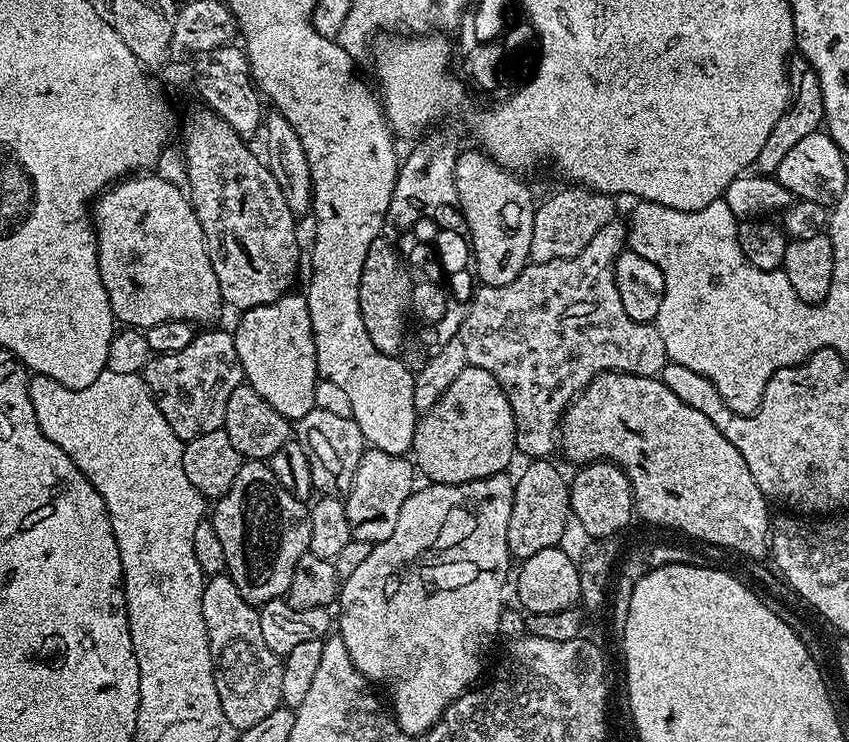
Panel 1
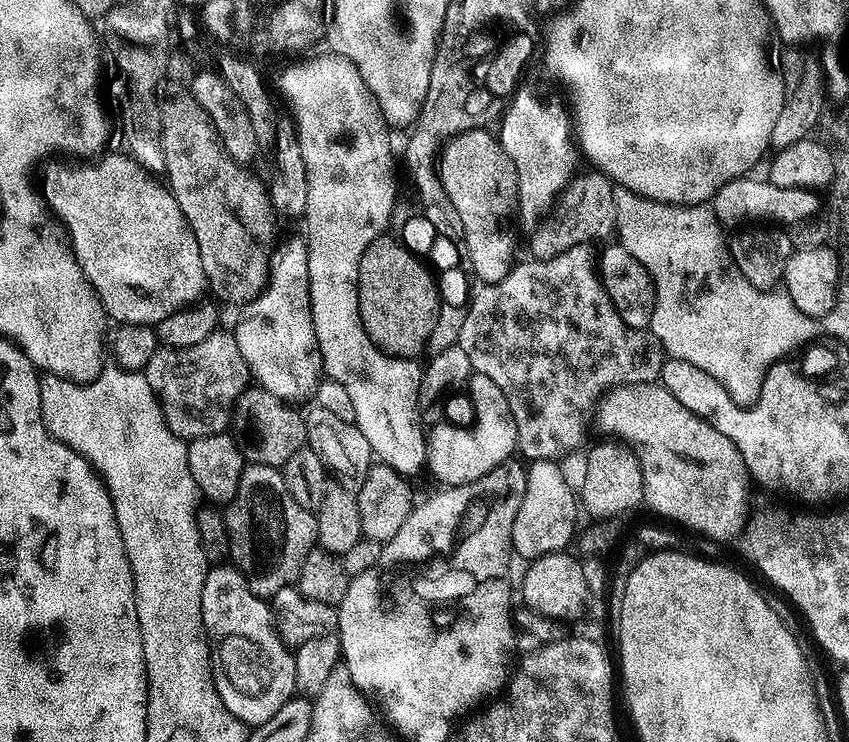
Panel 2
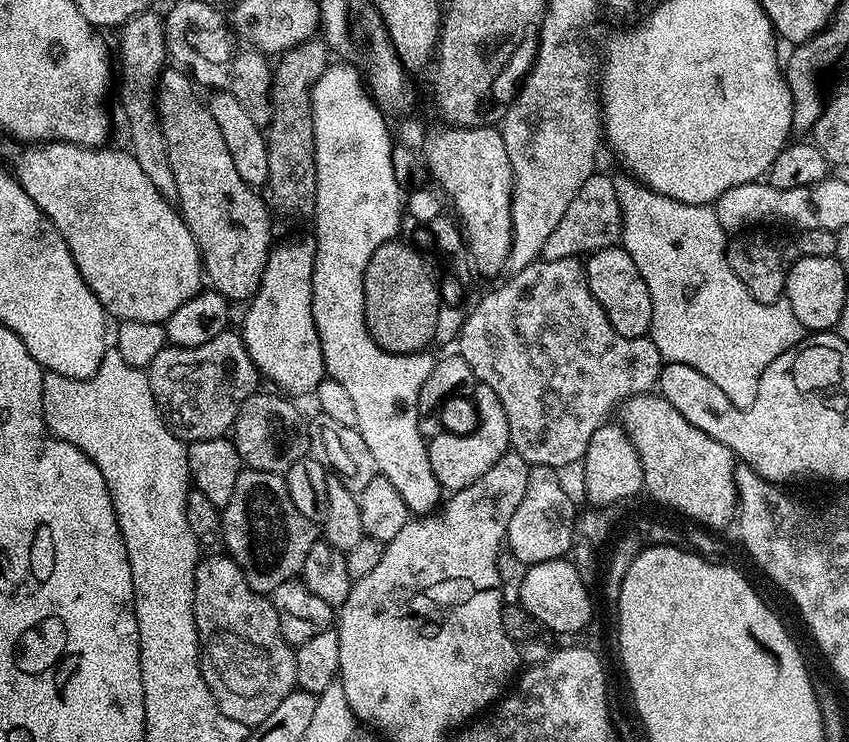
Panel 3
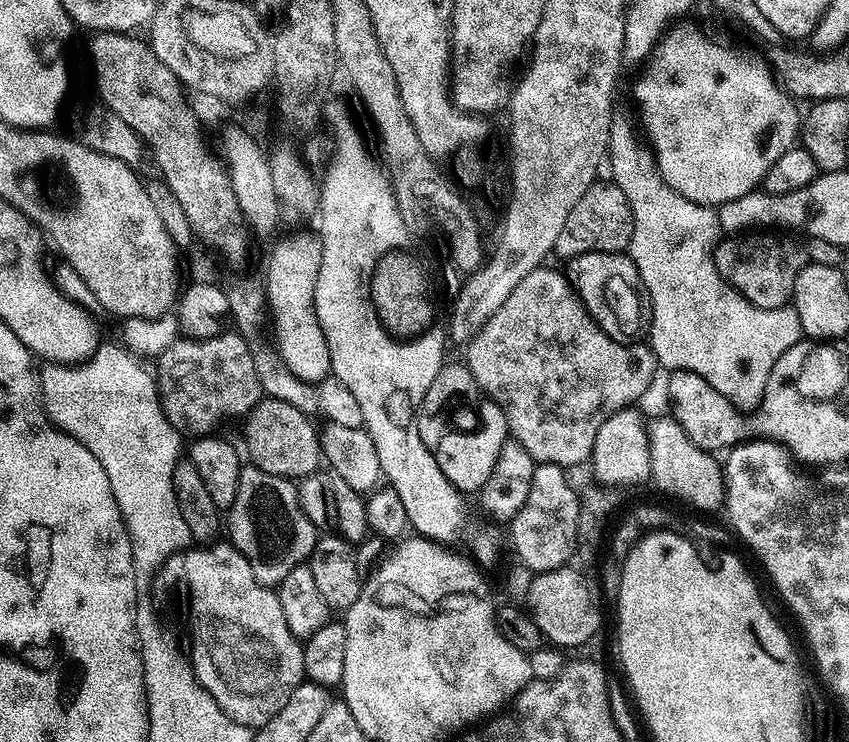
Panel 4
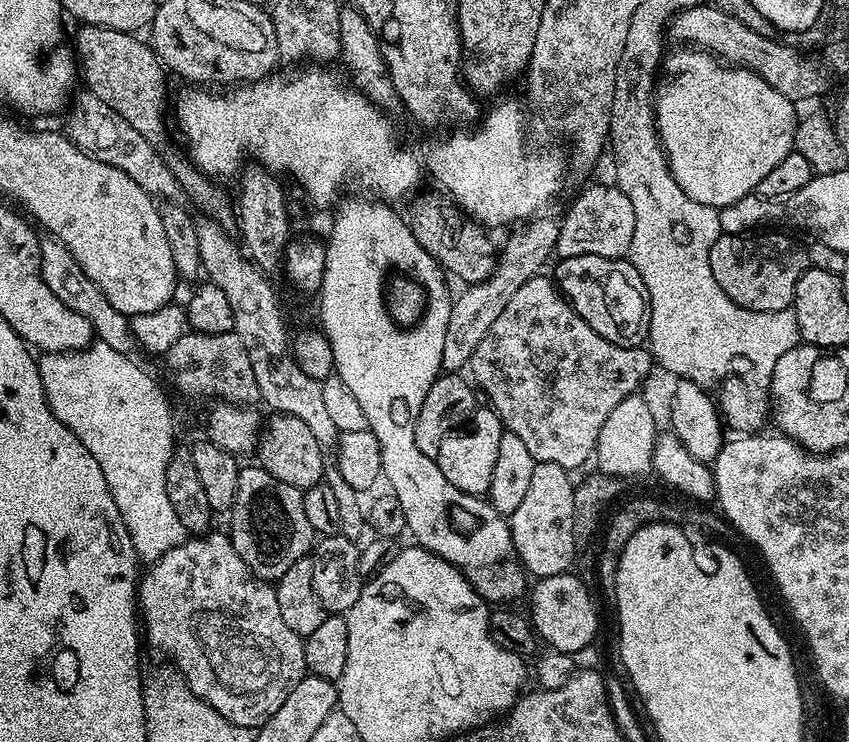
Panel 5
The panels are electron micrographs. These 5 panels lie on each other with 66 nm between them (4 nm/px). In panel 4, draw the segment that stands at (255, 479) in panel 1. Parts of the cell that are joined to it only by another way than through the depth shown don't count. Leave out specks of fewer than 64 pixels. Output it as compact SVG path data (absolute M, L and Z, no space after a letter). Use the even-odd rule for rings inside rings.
M244 466L238 478L238 494L226 512L226 536L250 564L256 581L275 586L294 566L307 561L316 545L318 530L300 509L298 488L291 479Z

